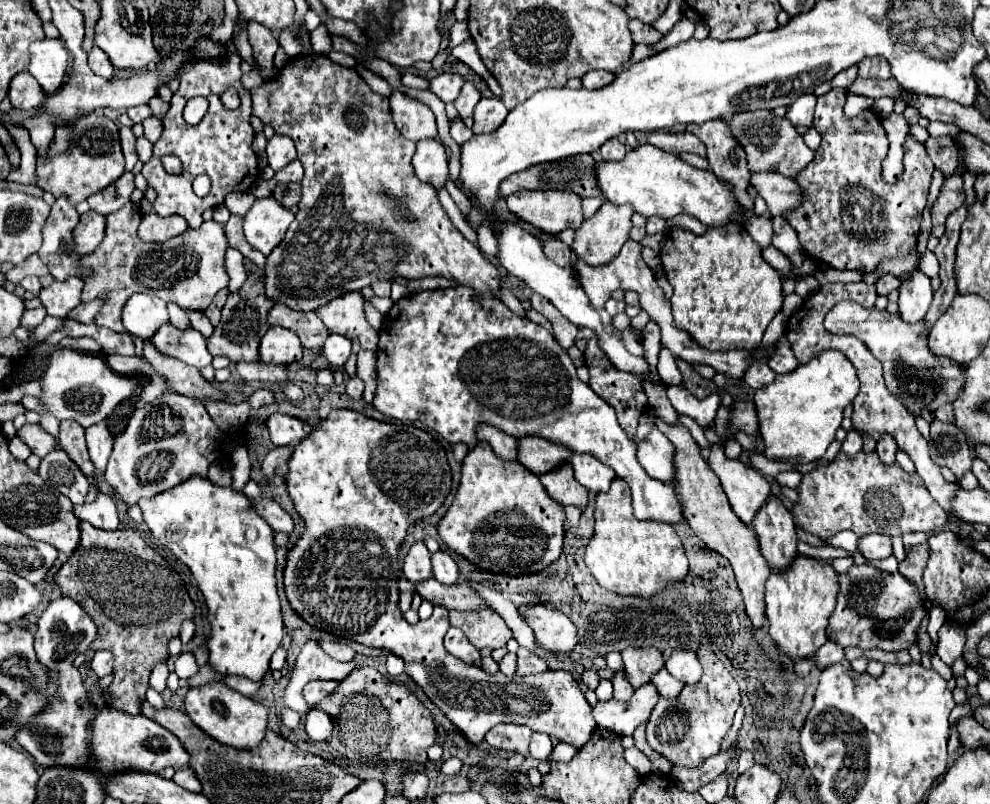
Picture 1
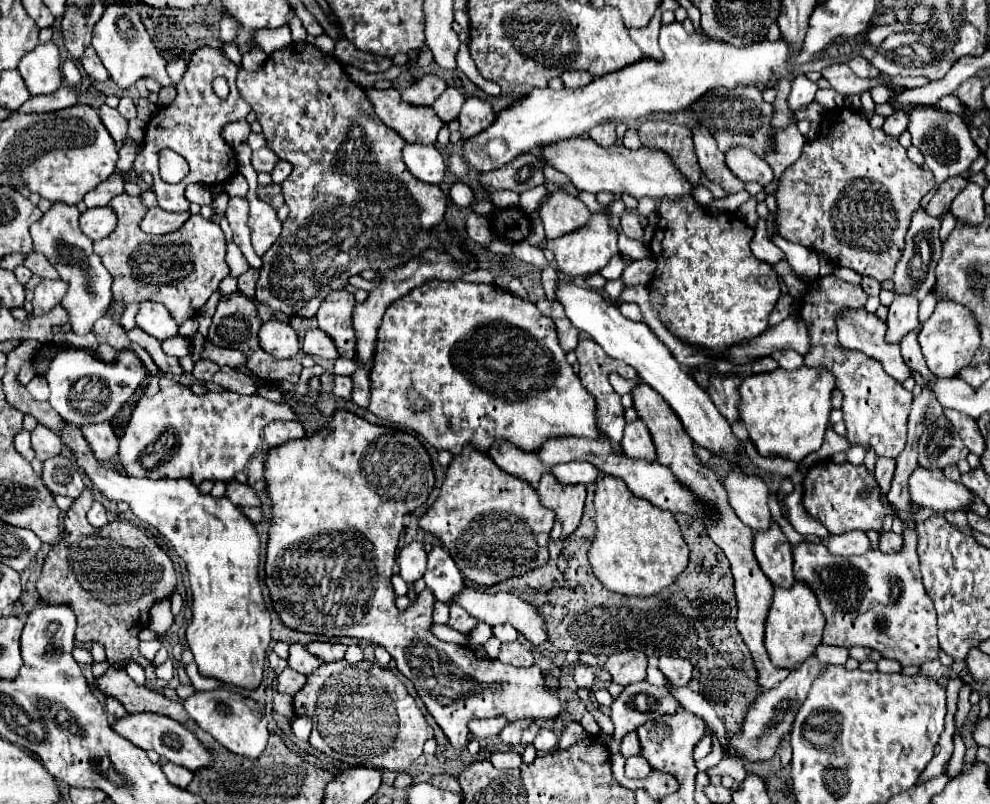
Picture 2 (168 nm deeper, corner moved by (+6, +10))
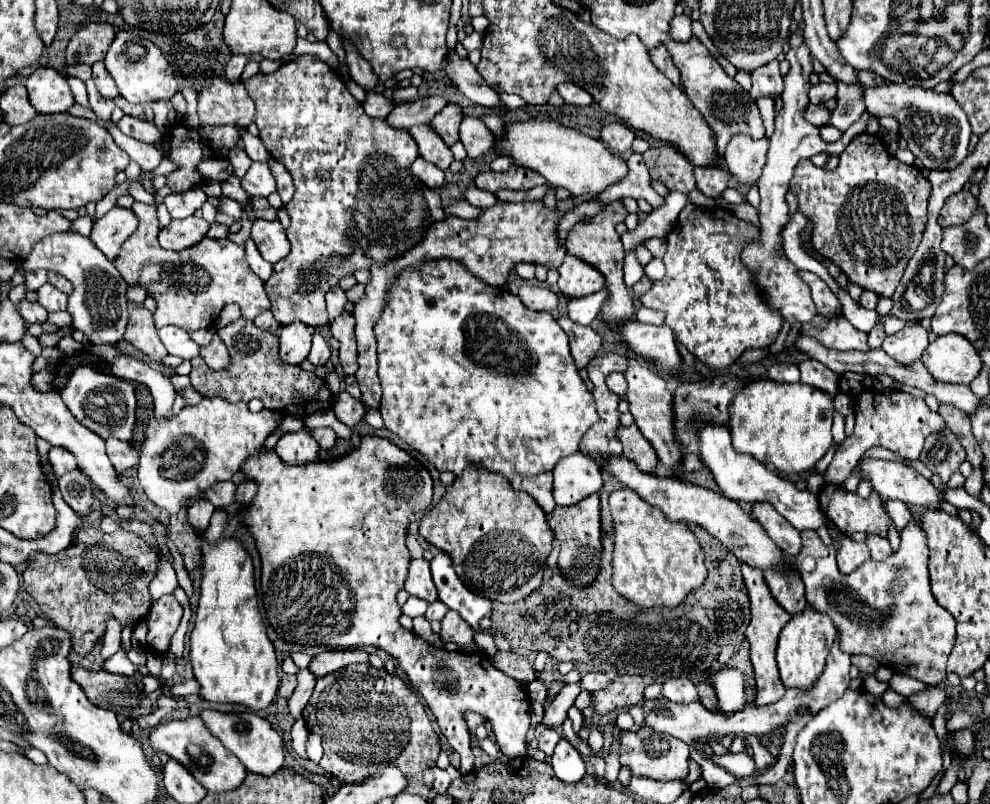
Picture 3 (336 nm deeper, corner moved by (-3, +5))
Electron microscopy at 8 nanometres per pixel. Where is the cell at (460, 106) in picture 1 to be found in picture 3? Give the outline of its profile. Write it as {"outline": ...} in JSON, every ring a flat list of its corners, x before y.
{"outline":[[447,105,435,119,429,123,431,129,451,147,459,137,459,123,461,123,461,109,457,105]]}

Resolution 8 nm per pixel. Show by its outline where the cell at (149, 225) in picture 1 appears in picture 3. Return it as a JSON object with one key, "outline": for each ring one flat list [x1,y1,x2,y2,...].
{"outline":[[187,217,179,221,171,221,161,233,159,233,159,245,163,249,171,251,183,251,193,245,197,245,209,231,209,223,201,217]]}

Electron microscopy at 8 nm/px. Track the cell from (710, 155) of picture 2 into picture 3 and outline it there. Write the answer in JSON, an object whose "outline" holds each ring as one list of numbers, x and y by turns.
{"outline":[[697,167,695,169,695,181,697,181,697,189,707,195,707,197,719,197,725,189,727,189,727,181,729,181,729,173,723,167]]}

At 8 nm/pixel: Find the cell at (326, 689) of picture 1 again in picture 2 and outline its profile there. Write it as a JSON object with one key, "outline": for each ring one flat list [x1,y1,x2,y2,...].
{"outline":[[284,668,280,674,278,674,278,692,284,692,288,696,294,696,304,684,306,684,308,676,306,674,300,674,300,672,294,672,292,668]]}

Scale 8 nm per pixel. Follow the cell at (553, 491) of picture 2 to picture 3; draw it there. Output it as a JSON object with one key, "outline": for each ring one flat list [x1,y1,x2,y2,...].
{"outline":[[599,495,587,497,587,501,579,501,579,505,573,505,571,509,557,507,555,513,551,513,551,519,547,519,549,527,555,533,555,539,561,543,561,553,557,567,561,575,567,577,575,587,589,587,595,577,599,575,601,565,601,521,599,521]]}

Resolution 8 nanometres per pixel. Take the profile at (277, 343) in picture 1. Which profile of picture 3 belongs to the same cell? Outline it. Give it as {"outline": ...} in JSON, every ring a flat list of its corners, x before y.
{"outline":[[295,321,291,325,281,327,279,341,281,341,281,347,279,347,281,359,285,363,299,365,309,355,309,349,311,349,311,329,307,325,303,325,301,321]]}

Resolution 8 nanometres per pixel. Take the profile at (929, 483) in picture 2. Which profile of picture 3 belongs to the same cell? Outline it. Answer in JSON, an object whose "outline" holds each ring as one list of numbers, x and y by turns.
{"outline":[[867,457,861,459,859,471,861,479,869,481,881,499,901,499,907,505,933,509,941,505,941,489,935,489,931,481,903,463]]}

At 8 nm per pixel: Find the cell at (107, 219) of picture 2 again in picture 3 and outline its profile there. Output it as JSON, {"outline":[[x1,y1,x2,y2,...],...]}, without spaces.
{"outline":[[113,207,107,215,93,223,91,241,105,253,105,257,113,263,119,255,123,241,133,235,137,229,137,217,131,209]]}

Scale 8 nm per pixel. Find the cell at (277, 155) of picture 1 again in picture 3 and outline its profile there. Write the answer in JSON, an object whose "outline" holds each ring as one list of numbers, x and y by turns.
{"outline":[[253,163,245,177,241,179,241,187,247,191,251,199,269,197,275,191,275,179,271,177,267,163]]}

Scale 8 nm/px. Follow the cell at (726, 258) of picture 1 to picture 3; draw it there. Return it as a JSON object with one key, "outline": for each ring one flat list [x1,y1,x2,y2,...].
{"outline":[[687,205,667,235,665,277,655,281,639,299,645,307,663,309,667,313,665,323,673,329,677,341,709,369,733,365,747,349,767,349,775,343,783,325,779,313,767,309,753,285,751,271,741,263,743,245,755,237,755,229,727,209]]}

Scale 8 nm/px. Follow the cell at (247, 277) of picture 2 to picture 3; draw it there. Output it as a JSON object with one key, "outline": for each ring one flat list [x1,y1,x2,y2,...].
{"outline":[[135,201,133,213,139,219,139,227,123,243,117,257,117,269,129,285,139,283,149,289,149,295,157,301,157,329,165,325,181,327,187,333,207,329,215,323,227,303,237,303,243,319,247,321,253,321,259,313,269,309,263,281,259,281,259,277,247,269,245,245,235,245,229,239,213,241,205,237,199,245,195,245,195,249,185,249,183,253,167,251,155,239,155,232,159,228,157,208]]}

